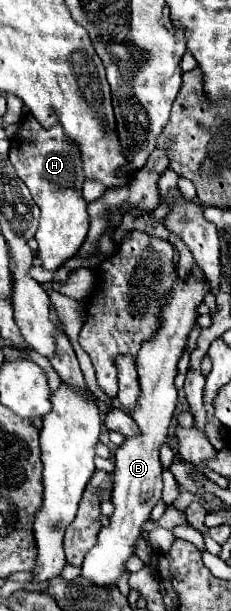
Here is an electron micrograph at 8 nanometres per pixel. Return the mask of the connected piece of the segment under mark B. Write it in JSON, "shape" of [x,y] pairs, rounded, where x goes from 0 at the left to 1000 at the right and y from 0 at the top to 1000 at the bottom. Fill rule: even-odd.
{"shape":[[[810,448],[810,455],[766,452],[749,475],[732,478],[723,498],[697,504],[697,527],[680,543],[654,556],[628,556],[610,563],[610,576],[593,579],[610,645],[593,651],[593,668],[576,668],[558,678],[602,697],[602,714],[541,717],[541,723],[498,740],[498,799],[481,812],[498,838],[481,845],[481,861],[437,867],[420,894],[377,903],[351,926],[351,939],[403,946],[403,953],[420,953],[429,959],[498,956],[515,939],[541,936],[541,920],[576,910],[584,887],[610,877],[610,861],[645,851],[662,828],[697,815],[706,766],[688,756],[688,733],[723,720],[723,707],[766,664],[766,635],[749,628],[766,612],[766,592],[810,570],[818,547],[853,530],[853,501],[879,494],[896,478],[913,478],[896,455],[853,455],[844,448]]]}

